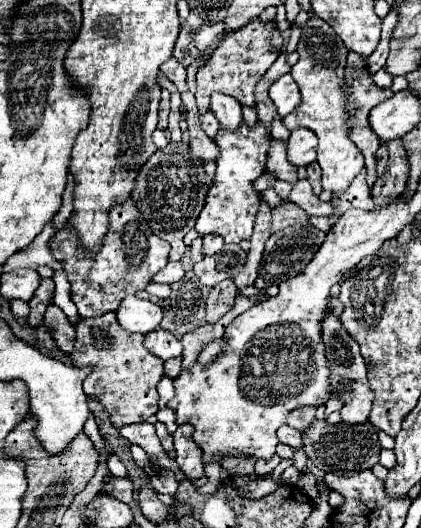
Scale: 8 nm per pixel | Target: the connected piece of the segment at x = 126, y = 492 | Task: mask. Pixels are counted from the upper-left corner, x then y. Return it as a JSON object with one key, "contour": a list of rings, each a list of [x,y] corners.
{"contour":[[[113,476],[107,487],[110,495],[116,496],[118,500],[126,502],[128,505],[133,501],[133,483],[128,477],[117,478]]]}

